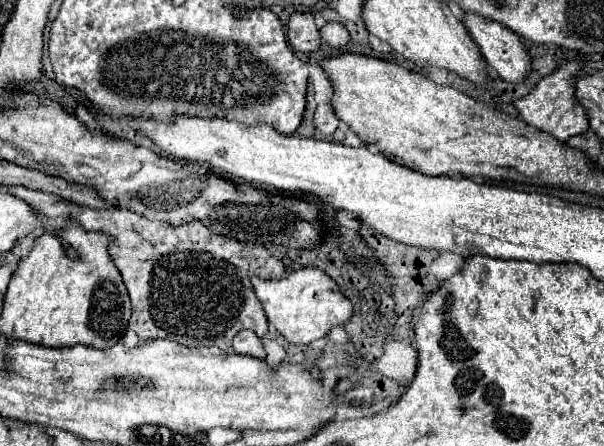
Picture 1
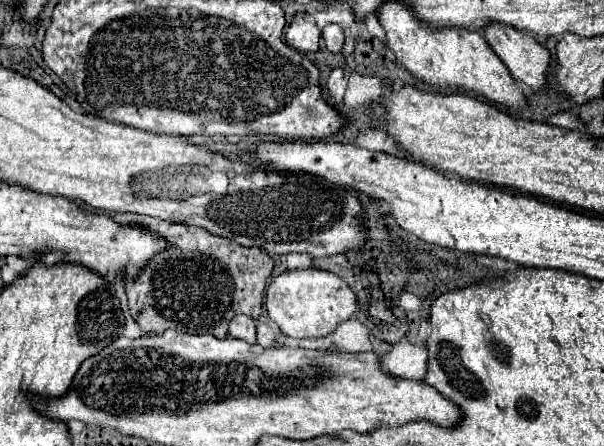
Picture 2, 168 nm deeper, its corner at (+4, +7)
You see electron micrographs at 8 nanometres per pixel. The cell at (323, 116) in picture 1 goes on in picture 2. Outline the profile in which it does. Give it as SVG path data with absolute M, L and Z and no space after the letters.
M338 67L338 69L334 69L330 73L330 77L328 77L328 93L330 93L332 103L336 103L336 105L342 103L342 97L344 97L344 91L346 91L346 83L348 83L350 75L352 75L350 67Z

